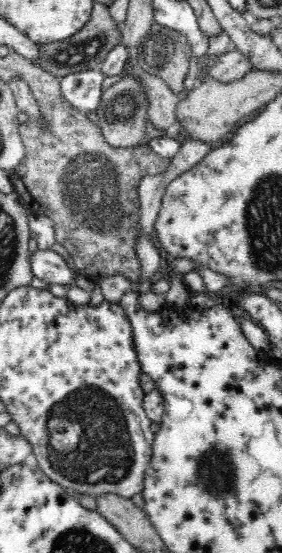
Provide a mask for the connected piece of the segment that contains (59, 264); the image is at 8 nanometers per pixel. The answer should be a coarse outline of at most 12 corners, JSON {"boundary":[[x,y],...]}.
{"boundary":[[52,249],[29,252],[31,273],[47,285],[78,283]]}

